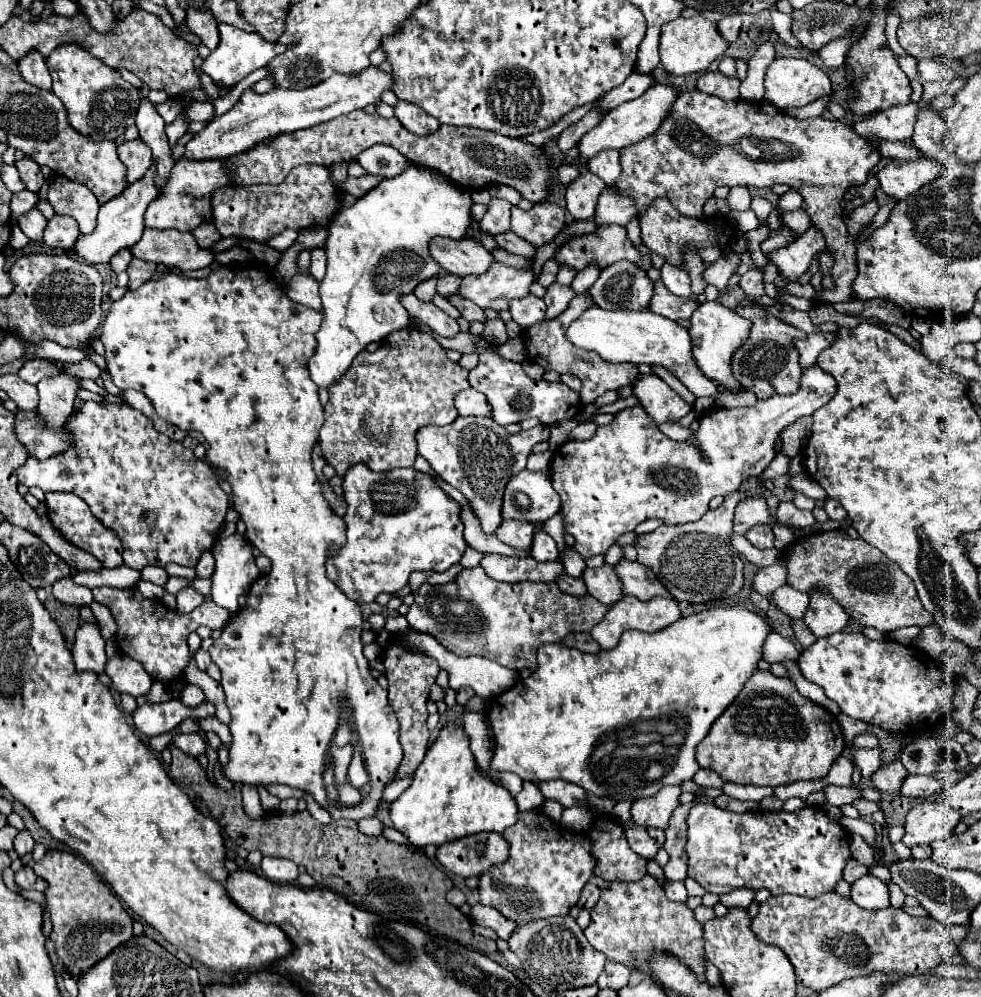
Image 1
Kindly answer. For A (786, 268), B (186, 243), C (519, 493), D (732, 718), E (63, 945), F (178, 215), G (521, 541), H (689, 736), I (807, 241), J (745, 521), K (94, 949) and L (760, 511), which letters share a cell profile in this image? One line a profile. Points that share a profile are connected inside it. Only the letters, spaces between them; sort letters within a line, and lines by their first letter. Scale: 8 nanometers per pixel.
A I
B
C
D
E K
F
G
H
J L

